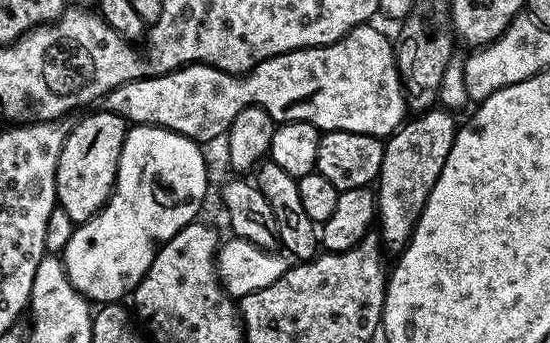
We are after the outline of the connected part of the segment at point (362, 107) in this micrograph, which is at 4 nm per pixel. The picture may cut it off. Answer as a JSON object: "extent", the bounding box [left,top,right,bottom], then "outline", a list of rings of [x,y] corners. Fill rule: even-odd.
{"extent":[104,24,408,144],"outline":[[[363,24],[352,28],[340,40],[336,40],[327,46],[307,46],[304,50],[293,50],[287,54],[277,54],[268,60],[264,60],[260,65],[254,67],[249,74],[236,75],[226,74],[223,70],[217,70],[215,66],[207,66],[205,62],[193,62],[190,66],[181,66],[179,70],[171,70],[168,74],[152,74],[149,78],[137,78],[128,84],[120,84],[120,88],[112,88],[104,99],[105,109],[111,110],[116,116],[125,118],[127,123],[135,126],[163,126],[166,130],[171,130],[177,134],[183,134],[185,138],[192,138],[199,144],[207,144],[213,138],[221,139],[226,131],[230,129],[230,121],[240,112],[240,108],[249,106],[259,106],[268,112],[268,116],[274,118],[275,123],[283,122],[307,122],[318,127],[319,131],[343,130],[344,132],[360,132],[361,134],[371,134],[373,138],[387,139],[403,122],[408,118],[408,107],[406,105],[406,94],[402,90],[402,81],[398,75],[398,65],[394,59],[394,48],[391,39],[386,39],[374,24]]]}

